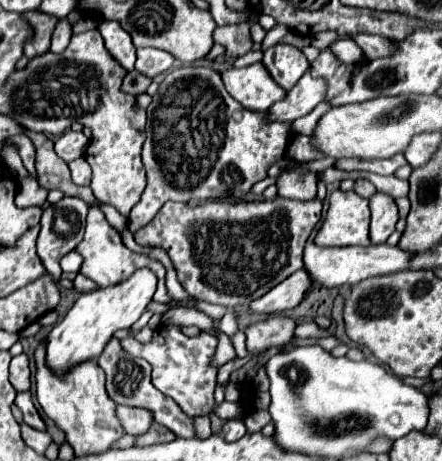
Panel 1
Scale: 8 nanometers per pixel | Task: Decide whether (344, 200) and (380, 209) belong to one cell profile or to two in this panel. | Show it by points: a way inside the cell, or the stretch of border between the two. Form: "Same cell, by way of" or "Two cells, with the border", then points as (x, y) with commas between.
Two cells, with the border (369, 199), (369, 207), (371, 208), (369, 239), (371, 239), (372, 244)

